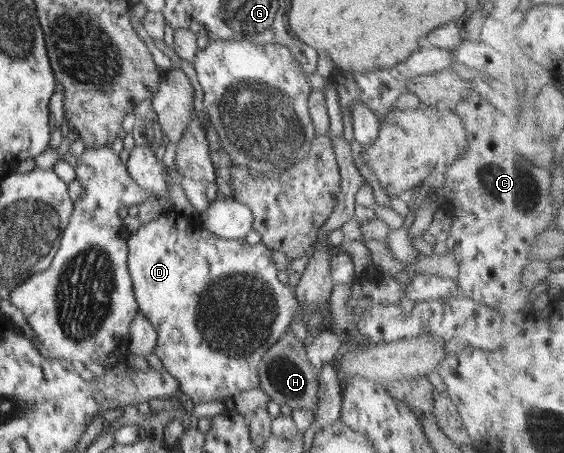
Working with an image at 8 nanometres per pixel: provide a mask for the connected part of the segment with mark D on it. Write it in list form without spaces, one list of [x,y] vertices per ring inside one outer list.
[[[171,210],[162,212],[159,218],[141,224],[136,234],[129,234],[127,245],[129,250],[127,267],[133,282],[134,298],[138,303],[139,312],[150,320],[158,336],[154,354],[160,358],[164,369],[180,381],[180,389],[184,395],[191,397],[190,400],[195,404],[224,400],[242,391],[259,388],[260,376],[258,374],[258,366],[266,350],[273,344],[276,344],[282,338],[282,334],[286,334],[286,330],[289,330],[290,324],[296,318],[298,318],[298,322],[302,322],[302,326],[310,326],[310,318],[314,318],[314,313],[306,312],[306,306],[296,299],[294,288],[278,280],[277,274],[279,269],[276,268],[277,266],[274,264],[271,256],[274,249],[268,248],[262,242],[250,244],[246,242],[245,238],[234,240],[220,238],[207,227],[196,226],[186,216]]]

